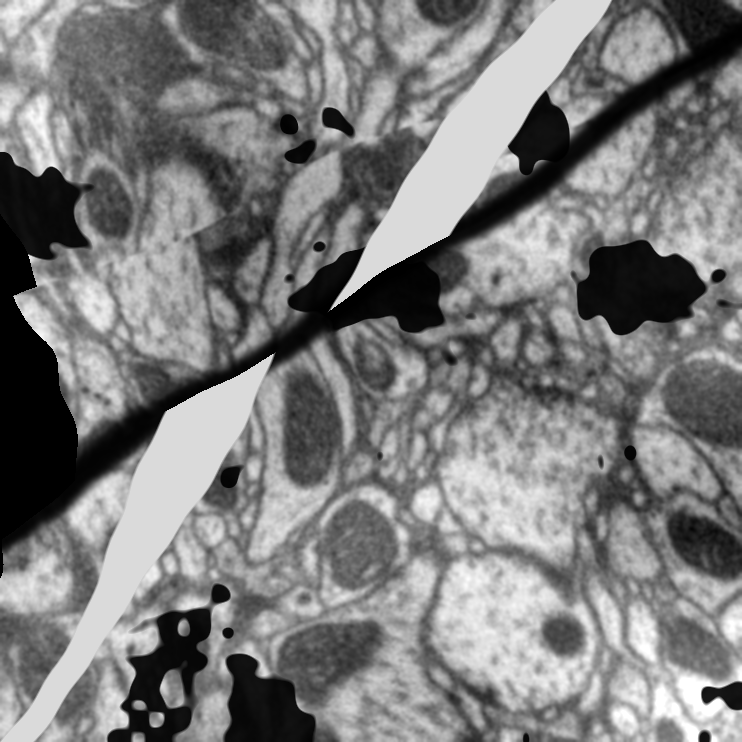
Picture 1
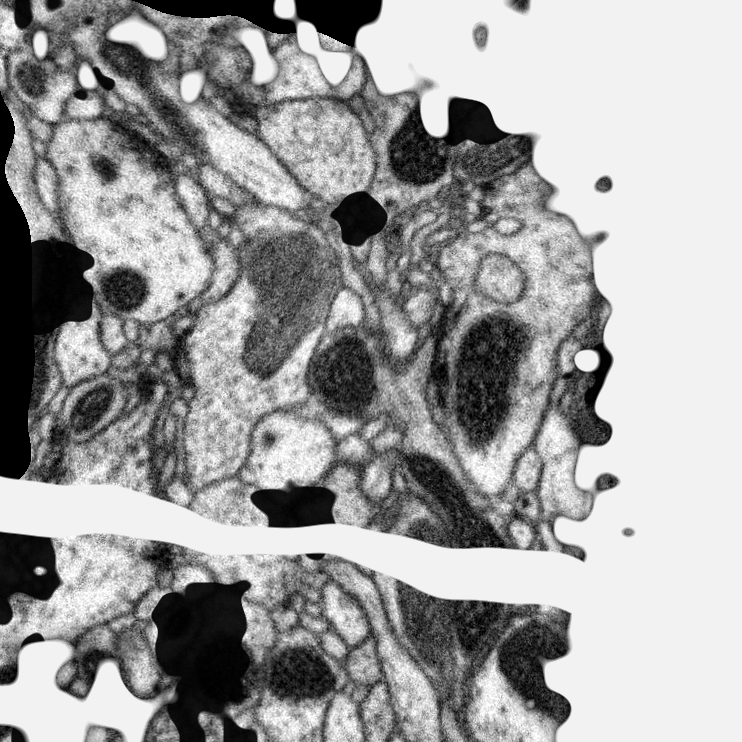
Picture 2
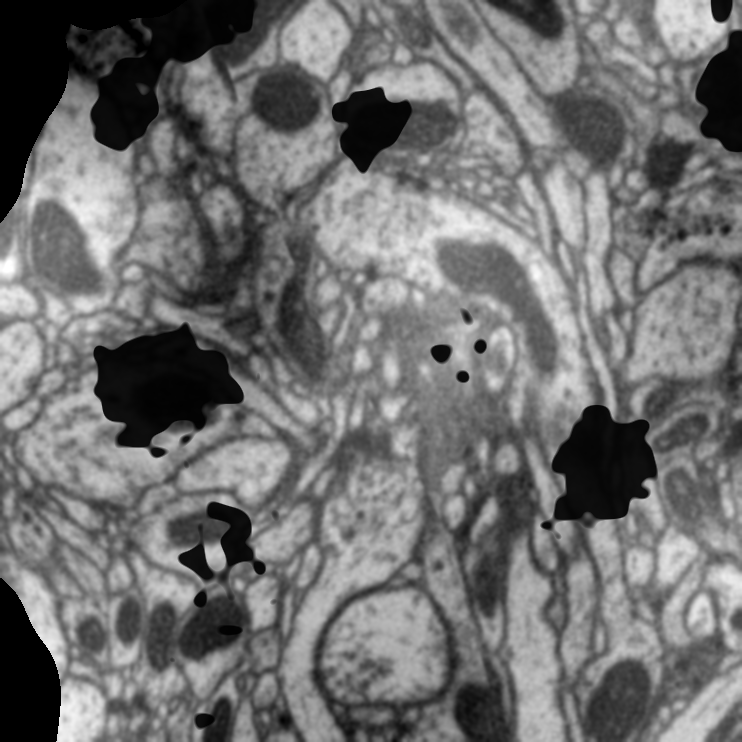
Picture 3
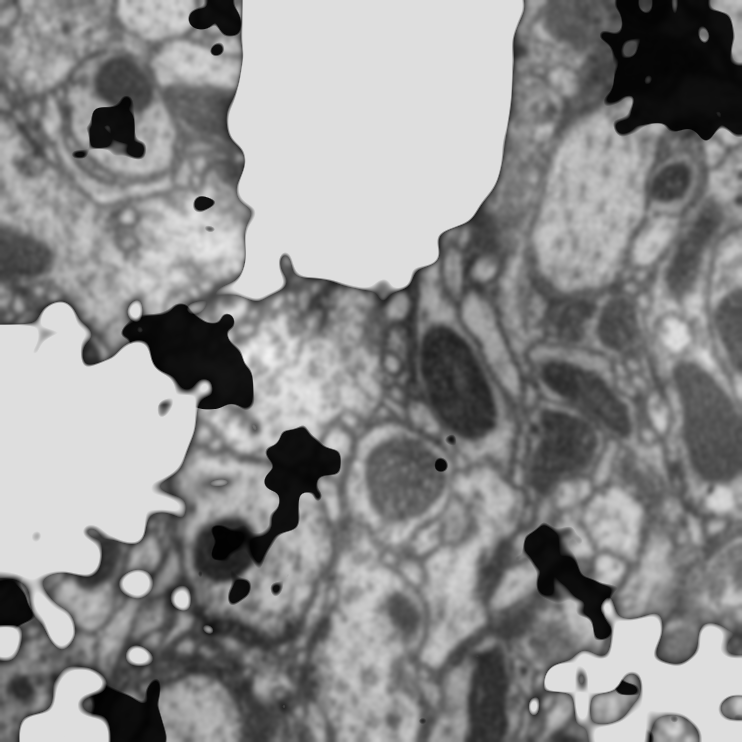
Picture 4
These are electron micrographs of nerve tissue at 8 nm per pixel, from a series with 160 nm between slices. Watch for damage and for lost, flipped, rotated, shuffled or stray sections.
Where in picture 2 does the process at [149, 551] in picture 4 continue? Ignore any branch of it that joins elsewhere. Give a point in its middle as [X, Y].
[342, 612]

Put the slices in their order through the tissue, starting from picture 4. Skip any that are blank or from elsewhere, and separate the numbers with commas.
4, 1, 3, 2

